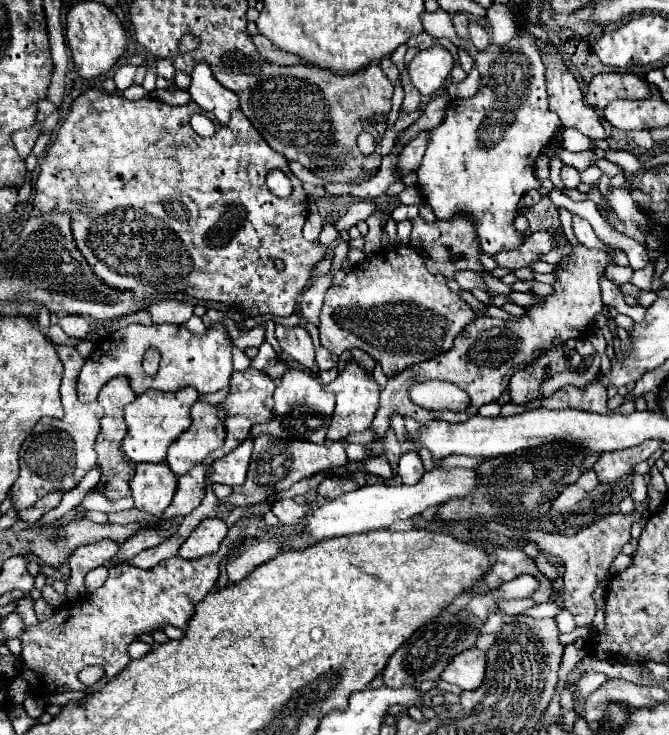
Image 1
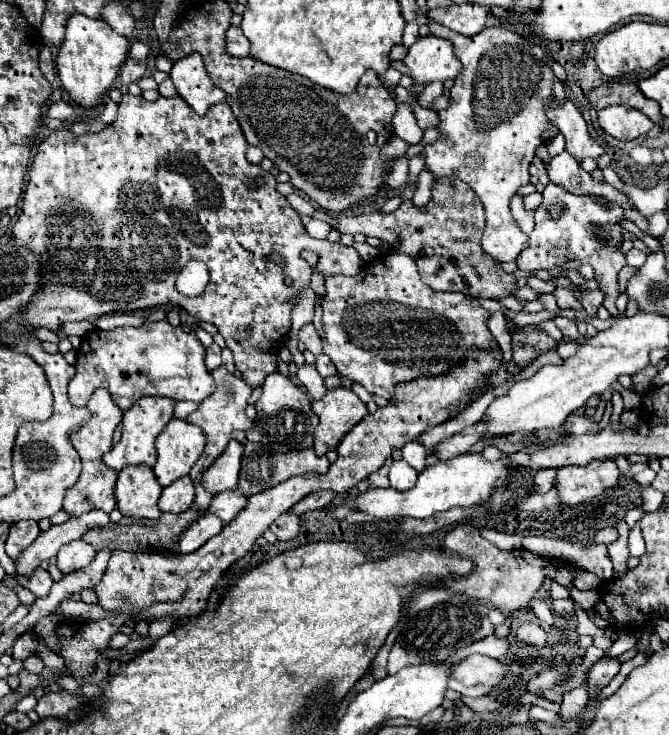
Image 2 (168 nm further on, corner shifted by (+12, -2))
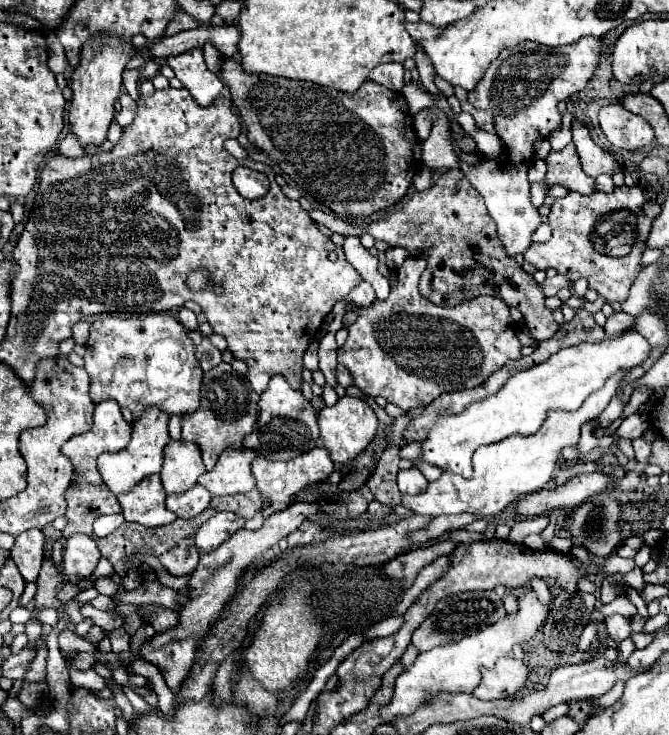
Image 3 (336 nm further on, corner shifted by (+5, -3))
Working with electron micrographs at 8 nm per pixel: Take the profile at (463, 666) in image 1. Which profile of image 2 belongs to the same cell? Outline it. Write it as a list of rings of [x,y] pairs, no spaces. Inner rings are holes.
[[[472,654],[452,666],[452,676],[448,676],[448,688],[462,696],[486,696],[500,684],[506,676],[506,666],[494,658]]]

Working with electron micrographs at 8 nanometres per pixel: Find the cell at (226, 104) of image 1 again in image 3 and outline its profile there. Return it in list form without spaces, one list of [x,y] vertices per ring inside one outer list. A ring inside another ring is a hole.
[[[191,49],[187,53],[169,57],[167,65],[175,71],[175,77],[183,83],[185,89],[189,89],[201,107],[211,105],[211,101],[221,95],[225,87],[215,73],[207,71],[201,49]]]

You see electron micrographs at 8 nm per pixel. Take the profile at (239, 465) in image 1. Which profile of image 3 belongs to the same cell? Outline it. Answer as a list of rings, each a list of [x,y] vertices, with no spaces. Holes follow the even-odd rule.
[[[227,449],[213,471],[207,471],[199,477],[199,485],[203,485],[211,495],[237,495],[247,493],[255,487],[255,479],[251,475],[251,461],[255,453],[251,449]]]

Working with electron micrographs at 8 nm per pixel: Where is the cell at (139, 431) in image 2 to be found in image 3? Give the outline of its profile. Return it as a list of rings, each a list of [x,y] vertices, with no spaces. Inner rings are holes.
[[[147,407],[143,411],[143,415],[139,417],[139,421],[133,425],[133,435],[131,435],[129,445],[119,453],[103,453],[99,457],[99,473],[105,481],[105,485],[111,489],[111,493],[115,493],[115,495],[127,493],[131,487],[135,487],[139,481],[143,481],[143,477],[161,471],[163,449],[169,443],[167,423],[169,423],[167,413],[163,413],[155,407]]]

